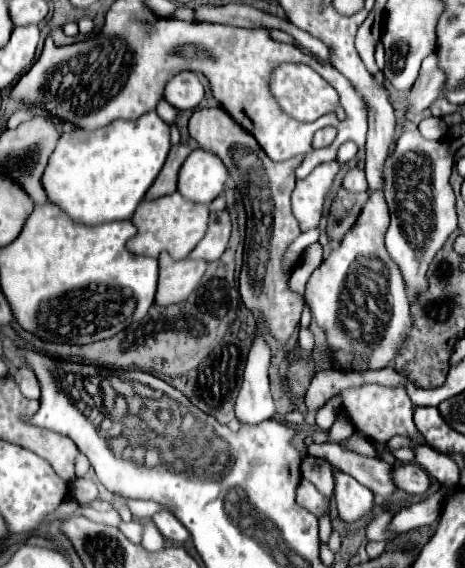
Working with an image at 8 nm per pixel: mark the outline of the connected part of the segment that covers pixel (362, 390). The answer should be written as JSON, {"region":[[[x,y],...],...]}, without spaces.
{"region":[[[366,383],[360,387],[350,387],[348,391],[340,391],[338,395],[342,399],[340,415],[350,419],[354,429],[364,433],[368,437],[368,441],[386,443],[394,435],[404,435],[420,445],[426,445],[426,439],[418,433],[418,429],[412,421],[414,405],[410,403],[410,397],[406,395],[404,387],[382,387],[376,383]]]}

